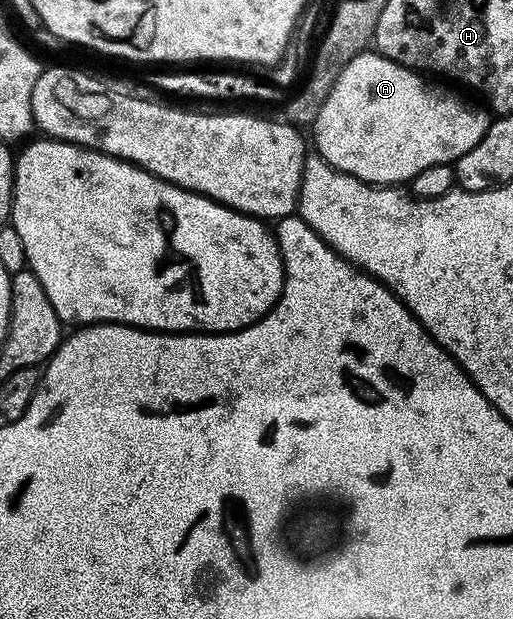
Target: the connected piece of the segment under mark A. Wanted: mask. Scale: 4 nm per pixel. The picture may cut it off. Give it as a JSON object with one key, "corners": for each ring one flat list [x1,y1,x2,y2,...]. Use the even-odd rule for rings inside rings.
{"corners":[[367,49,352,57,332,85,327,100,312,124,317,154,334,170,371,185,406,185,432,165,453,164,481,141,490,128,492,115,485,106,477,107,461,99,456,92,445,91,426,79,429,78,413,67,405,67,374,49]]}

